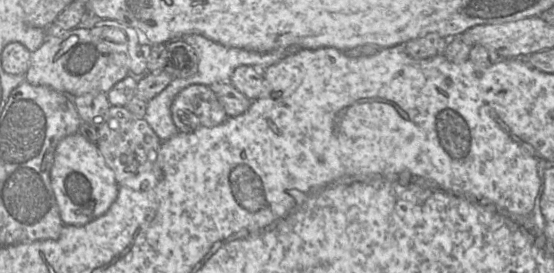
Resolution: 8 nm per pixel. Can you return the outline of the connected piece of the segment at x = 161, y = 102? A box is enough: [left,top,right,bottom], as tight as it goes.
[144,79,190,142]

